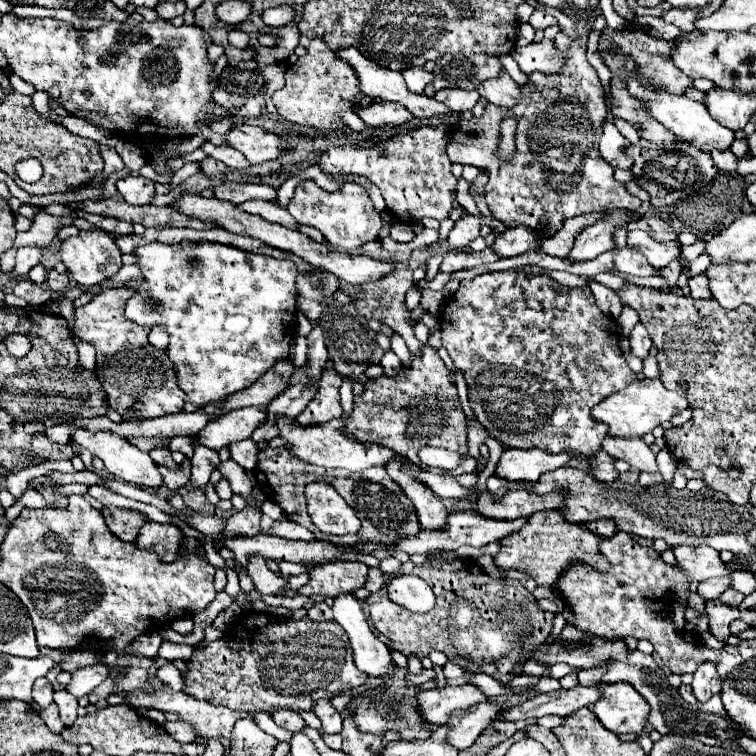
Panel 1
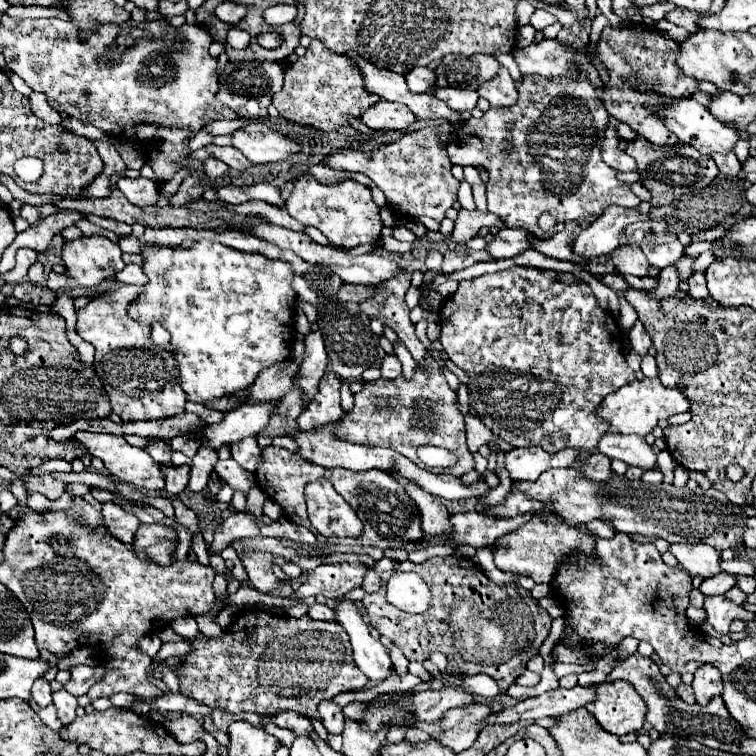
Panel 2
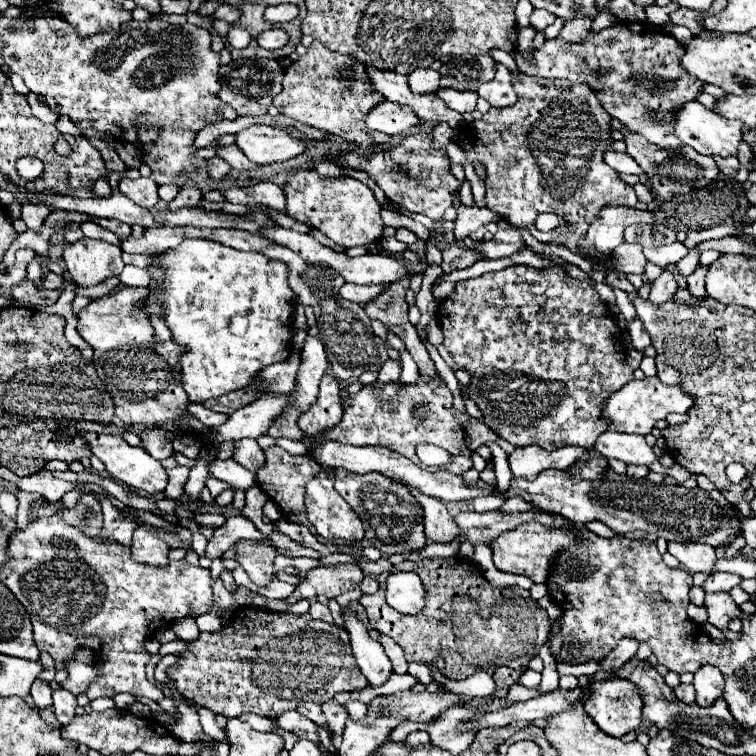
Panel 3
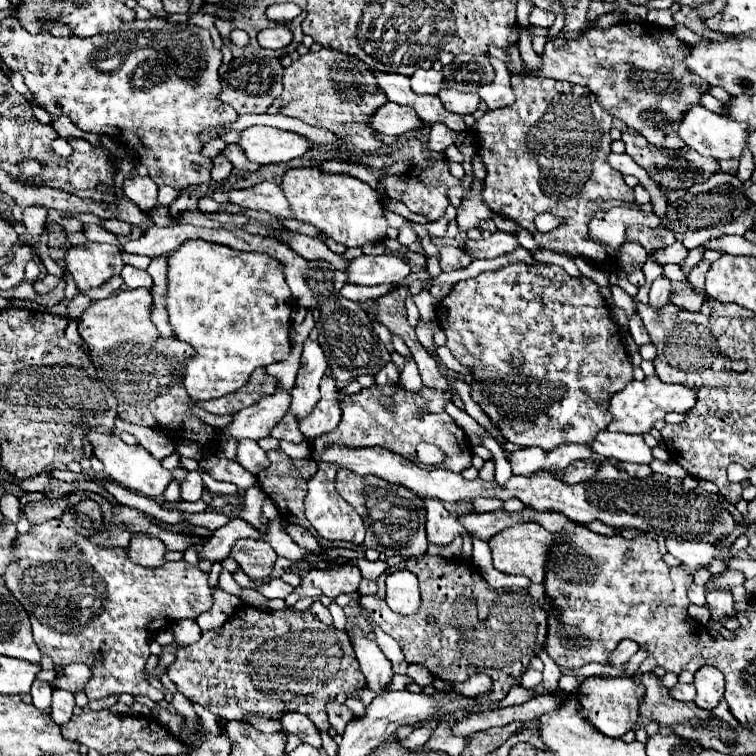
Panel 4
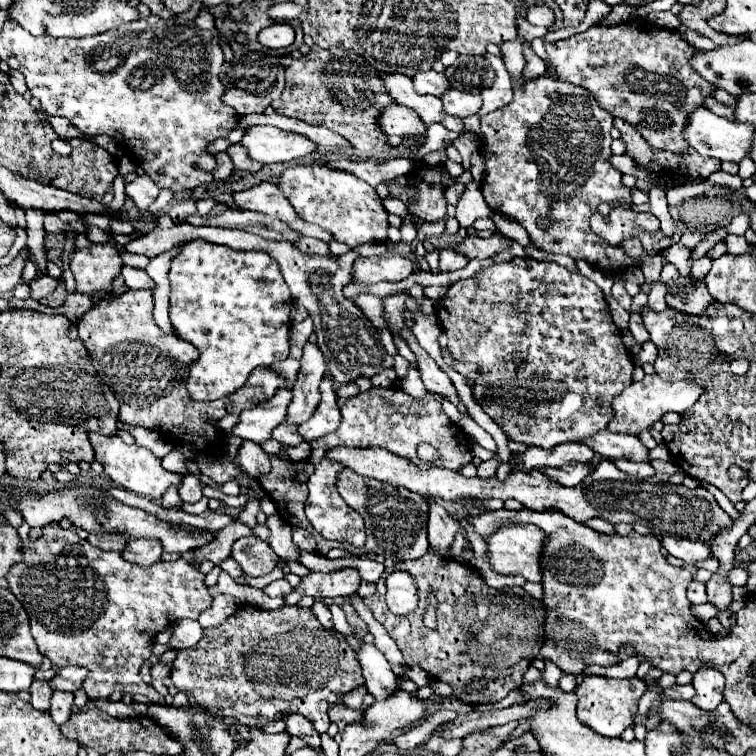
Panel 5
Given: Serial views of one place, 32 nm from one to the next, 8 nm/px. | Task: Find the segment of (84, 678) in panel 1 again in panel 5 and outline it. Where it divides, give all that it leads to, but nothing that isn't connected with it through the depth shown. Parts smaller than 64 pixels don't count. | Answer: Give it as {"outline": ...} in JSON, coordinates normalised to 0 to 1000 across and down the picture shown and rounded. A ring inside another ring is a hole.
{"outline":[[[87,881],[74,889],[74,894],[66,899],[66,907],[69,913],[101,915],[108,910],[114,894],[116,894],[116,886],[111,881]]]}

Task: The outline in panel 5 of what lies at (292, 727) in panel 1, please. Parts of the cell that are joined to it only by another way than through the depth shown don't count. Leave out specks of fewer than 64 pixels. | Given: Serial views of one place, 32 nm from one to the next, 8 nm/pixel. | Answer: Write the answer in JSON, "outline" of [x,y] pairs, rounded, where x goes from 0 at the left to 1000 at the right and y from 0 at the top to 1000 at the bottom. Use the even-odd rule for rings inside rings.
{"outline":[[[381,944],[376,947],[378,955],[378,968],[386,974],[397,974],[402,976],[410,987],[423,987],[423,971],[418,968],[415,958],[405,950],[405,947],[394,947],[394,944]]]}

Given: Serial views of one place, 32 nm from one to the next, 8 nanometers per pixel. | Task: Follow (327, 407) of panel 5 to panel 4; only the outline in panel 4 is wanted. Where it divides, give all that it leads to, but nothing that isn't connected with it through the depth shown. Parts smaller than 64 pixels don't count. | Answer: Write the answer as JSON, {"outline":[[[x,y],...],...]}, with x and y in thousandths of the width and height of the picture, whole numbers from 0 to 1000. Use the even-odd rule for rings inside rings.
{"outline":[[[431,495],[426,500],[423,521],[426,521],[426,526],[415,537],[415,542],[394,558],[397,571],[402,574],[405,582],[415,582],[431,571],[437,571],[439,566],[444,566],[444,561],[450,558],[450,550],[452,550],[450,529],[447,529],[447,511],[439,497]]]}

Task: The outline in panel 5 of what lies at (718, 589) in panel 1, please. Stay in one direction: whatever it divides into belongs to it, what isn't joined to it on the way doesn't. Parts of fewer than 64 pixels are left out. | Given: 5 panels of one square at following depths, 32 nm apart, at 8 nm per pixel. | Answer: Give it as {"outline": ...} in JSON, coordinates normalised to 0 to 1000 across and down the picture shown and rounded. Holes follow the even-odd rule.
{"outline":[[[971,751],[971,754],[963,757],[960,767],[963,767],[968,775],[984,775],[987,767],[989,767],[989,759],[987,759],[984,751]]]}

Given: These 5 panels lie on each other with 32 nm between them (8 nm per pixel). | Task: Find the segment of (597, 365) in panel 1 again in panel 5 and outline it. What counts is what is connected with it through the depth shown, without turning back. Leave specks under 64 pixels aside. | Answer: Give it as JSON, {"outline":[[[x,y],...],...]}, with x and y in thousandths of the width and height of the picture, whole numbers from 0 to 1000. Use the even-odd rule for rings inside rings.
{"outline":[[[680,341],[677,347],[669,349],[656,349],[651,354],[635,357],[630,365],[616,368],[616,370],[606,370],[603,376],[595,378],[593,389],[577,402],[577,413],[579,413],[579,423],[585,429],[585,437],[593,442],[593,463],[598,466],[598,471],[608,479],[627,479],[632,484],[632,500],[627,505],[627,529],[635,532],[638,542],[667,569],[667,574],[672,577],[672,582],[696,587],[696,590],[714,590],[714,593],[733,593],[738,587],[746,585],[772,585],[775,579],[786,577],[788,571],[799,569],[804,563],[804,558],[810,556],[810,526],[817,524],[823,519],[823,513],[828,513],[836,505],[836,489],[839,481],[833,479],[833,468],[825,460],[823,450],[820,450],[820,437],[810,423],[804,399],[796,392],[796,384],[778,370],[775,365],[770,365],[767,360],[754,362],[746,352],[738,352],[733,347],[709,347],[704,341],[690,344],[690,341]]]}

